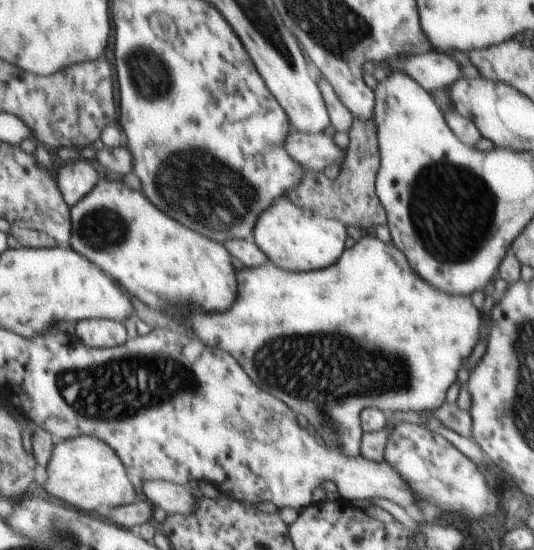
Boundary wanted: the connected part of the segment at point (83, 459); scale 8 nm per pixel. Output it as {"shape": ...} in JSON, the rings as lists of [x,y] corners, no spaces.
{"shape":[[[82,434],[61,441],[55,440],[45,468],[44,491],[80,511],[96,514],[102,506],[111,509],[133,502],[134,489],[124,475],[123,462],[107,443],[94,436]]]}

